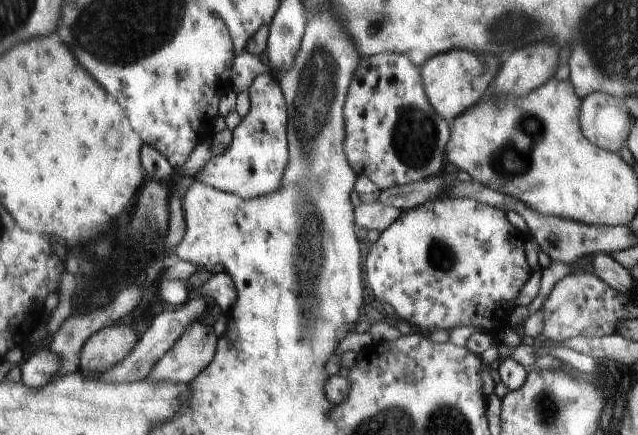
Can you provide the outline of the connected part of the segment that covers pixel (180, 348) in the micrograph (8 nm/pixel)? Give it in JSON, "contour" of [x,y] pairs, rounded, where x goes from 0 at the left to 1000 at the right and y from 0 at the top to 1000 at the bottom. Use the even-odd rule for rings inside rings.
{"contour":[[[307,736],[240,841],[232,871],[259,874],[299,887],[299,878],[331,832],[340,807],[340,782],[332,752]]]}

